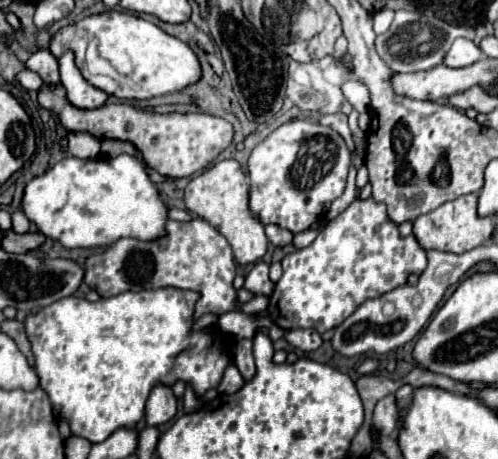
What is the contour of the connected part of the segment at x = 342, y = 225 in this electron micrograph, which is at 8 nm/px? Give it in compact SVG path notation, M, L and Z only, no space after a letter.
M356 198L308 248L286 254L282 268L284 274L268 304L270 320L284 330L314 328L324 334L342 324L364 300L394 290L408 274L420 274L426 268L426 252L414 236L406 240L398 236L398 226L388 220L384 204Z

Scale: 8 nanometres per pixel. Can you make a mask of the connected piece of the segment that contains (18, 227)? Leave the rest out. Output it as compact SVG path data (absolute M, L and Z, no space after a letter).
M14 210L12 212L12 230L18 232L18 234L26 234L30 228L30 222L28 218L22 214L22 210Z

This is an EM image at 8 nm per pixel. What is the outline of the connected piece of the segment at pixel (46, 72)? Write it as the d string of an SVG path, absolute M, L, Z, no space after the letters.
M42 50L44 54L34 54L30 56L28 60L28 68L34 70L36 74L40 74L42 82L44 84L50 84L50 86L58 86L60 84L60 76L58 76L58 60L48 52L48 50Z

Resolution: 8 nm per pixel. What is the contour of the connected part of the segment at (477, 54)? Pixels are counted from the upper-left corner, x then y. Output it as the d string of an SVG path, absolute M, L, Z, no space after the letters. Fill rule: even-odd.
M458 38L450 46L450 52L446 54L444 64L450 68L462 68L462 66L470 66L470 64L478 62L480 58L482 58L482 50L472 40Z

